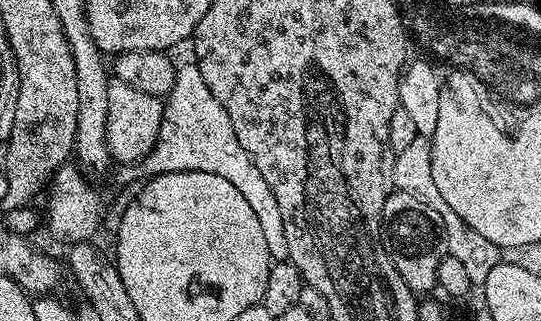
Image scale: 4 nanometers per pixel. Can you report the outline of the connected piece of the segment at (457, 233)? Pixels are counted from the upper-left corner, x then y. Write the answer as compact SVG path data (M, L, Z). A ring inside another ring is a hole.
M418 136L408 145L404 151L399 151L393 159L393 187L394 190L415 195L415 199L425 199L431 207L431 211L439 211L439 219L443 219L443 227L447 235L448 256L460 259L467 275L471 278L474 287L481 287L487 279L487 275L494 270L495 265L502 262L501 249L491 239L486 239L484 235L479 235L475 227L467 227L455 211L451 211L451 206L439 195L439 187L435 183L435 178L431 175L431 147L432 140L427 137Z

